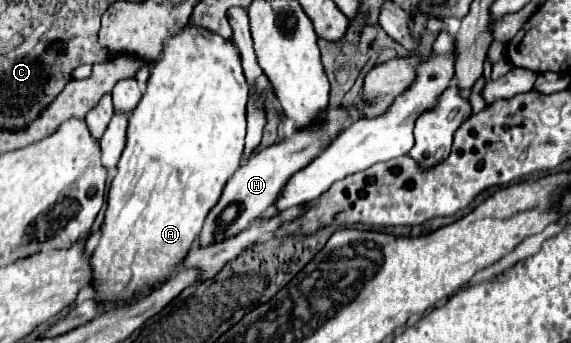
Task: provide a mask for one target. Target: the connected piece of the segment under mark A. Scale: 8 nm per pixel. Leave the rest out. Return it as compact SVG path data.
M183 28L181 34L175 34L173 38L169 38L165 50L161 52L161 56L151 64L151 76L145 88L145 94L139 102L139 106L133 110L133 114L129 116L129 128L127 128L127 146L121 154L121 160L117 164L117 174L111 180L109 186L109 194L107 194L107 210L105 210L105 220L101 226L101 238L99 238L99 246L95 248L95 252L91 254L91 272L93 272L93 290L95 290L95 302L101 302L99 306L103 308L121 308L125 304L131 304L133 298L139 298L143 294L143 290L151 290L151 286L159 288L161 284L165 284L175 272L179 272L181 262L185 260L193 240L197 238L197 234L201 232L203 220L207 216L207 212L217 204L227 180L233 176L233 172L239 168L241 162L241 154L243 154L243 144L245 144L245 106L247 106L247 96L249 96L249 86L245 82L243 70L241 70L241 58L233 46L233 42L223 42L223 38L217 38L217 34L211 32L203 32L197 28Z

